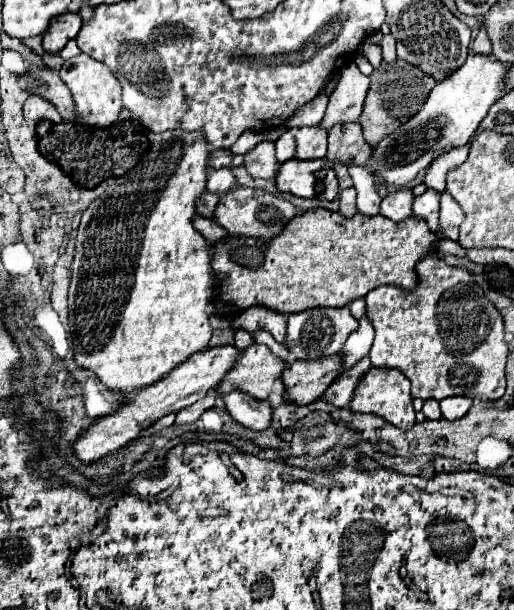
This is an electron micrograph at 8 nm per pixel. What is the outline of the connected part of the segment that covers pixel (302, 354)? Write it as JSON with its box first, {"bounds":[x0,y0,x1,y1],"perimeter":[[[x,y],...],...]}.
{"bounds":[286,308,358,360],"perimeter":[[[310,308],[304,312],[296,312],[288,316],[288,336],[286,348],[290,350],[290,358],[294,360],[316,360],[338,354],[350,336],[356,330],[358,320],[350,314],[348,308]]]}

